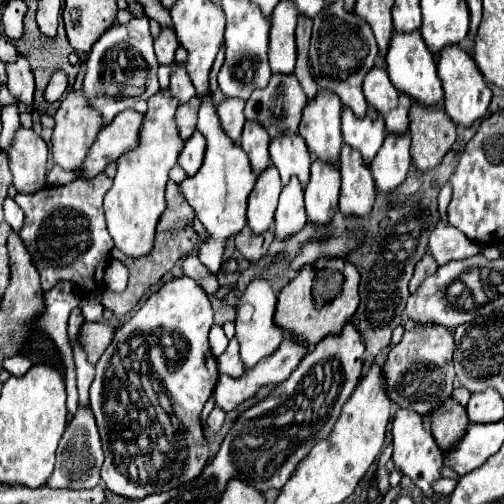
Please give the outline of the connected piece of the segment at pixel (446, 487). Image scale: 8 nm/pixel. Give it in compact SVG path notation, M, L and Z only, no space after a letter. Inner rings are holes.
M441 478L433 484L433 490L435 492L449 496L449 492L453 492L453 488L457 486L457 480L455 478Z

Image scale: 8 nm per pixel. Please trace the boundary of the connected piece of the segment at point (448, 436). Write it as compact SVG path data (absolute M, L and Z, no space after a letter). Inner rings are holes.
M447 400L431 418L431 434L443 452L459 444L467 432L467 412L455 400Z

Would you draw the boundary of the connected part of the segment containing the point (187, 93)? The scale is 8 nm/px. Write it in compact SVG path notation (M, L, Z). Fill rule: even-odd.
M175 62L171 78L169 78L169 90L177 98L179 104L185 104L195 96L195 86L187 74L185 62Z

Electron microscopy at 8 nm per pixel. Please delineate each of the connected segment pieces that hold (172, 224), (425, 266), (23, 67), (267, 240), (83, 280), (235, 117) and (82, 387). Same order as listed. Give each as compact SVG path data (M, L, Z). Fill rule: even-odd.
M169 182L169 188L167 188L167 208L157 224L157 236L155 236L155 246L153 246L153 252L149 256L145 256L143 260L129 260L127 256L121 256L121 252L113 250L113 256L119 258L127 270L129 270L129 284L125 288L125 292L121 294L111 294L111 292L103 292L101 296L101 302L105 308L113 310L113 314L117 318L125 316L127 312L131 312L139 298L145 294L145 290L153 284L157 284L181 258L189 256L195 248L199 248L201 240L193 228L193 220L195 220L195 214L193 214L193 208L189 206L189 202L185 200L185 196L181 196L181 190L175 182Z
M427 252L427 256L425 256L421 262L417 262L415 274L413 274L411 282L409 282L409 292L413 294L413 292L421 286L421 282L423 282L427 276L431 276L437 268L439 268L439 266L437 266L437 262L435 262L435 260L433 260L433 256Z
M19 56L19 60L11 66L7 66L7 88L13 94L13 98L17 98L21 104L25 104L25 108L33 108L33 74L29 68L29 62Z
M245 226L245 228L235 236L235 246L237 246L237 250L239 250L249 262L259 262L259 260L267 254L271 242L273 242L273 230L261 234L261 236L253 236L253 234L249 232L249 226Z
M97 174L95 178L83 178L83 180L77 178L75 182L65 184L65 186L49 186L35 194L15 196L15 202L25 212L25 224L19 236L27 252L31 254L33 264L37 266L41 274L43 290L53 288L59 280L69 280L77 284L77 288L83 292L93 292L93 290L103 288L101 278L103 278L103 272L109 260L109 250L113 248L113 238L107 232L105 214L103 214L103 196L109 192L109 188L111 188L111 180L105 174Z
M223 100L217 106L217 116L221 120L221 128L223 132L235 142L239 144L241 132L243 132L243 124L245 124L245 116L243 116L243 100Z
M73 348L75 352L75 370L77 370L77 388L79 388L79 404L89 404L89 388L93 382L95 368L85 362L85 354L81 348Z

